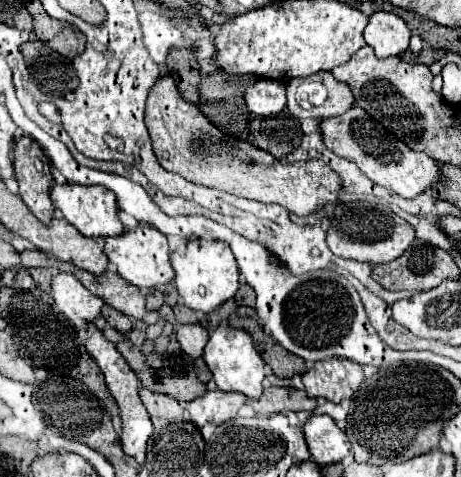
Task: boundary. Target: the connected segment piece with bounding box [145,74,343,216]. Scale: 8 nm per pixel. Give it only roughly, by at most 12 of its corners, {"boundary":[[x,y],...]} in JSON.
{"boundary":[[169,74],[145,124],[159,164],[297,216],[339,200],[321,160],[223,134]]}

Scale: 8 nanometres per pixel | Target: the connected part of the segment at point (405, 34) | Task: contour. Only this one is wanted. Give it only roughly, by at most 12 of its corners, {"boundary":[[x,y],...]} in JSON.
{"boundary":[[375,12],[365,42],[379,58],[399,56],[411,30],[393,12]]}

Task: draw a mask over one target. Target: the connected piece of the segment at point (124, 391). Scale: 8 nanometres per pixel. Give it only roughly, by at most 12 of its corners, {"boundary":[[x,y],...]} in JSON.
{"boundary":[[89,324],[85,348],[121,410],[121,446],[145,452],[153,432],[139,380]]}

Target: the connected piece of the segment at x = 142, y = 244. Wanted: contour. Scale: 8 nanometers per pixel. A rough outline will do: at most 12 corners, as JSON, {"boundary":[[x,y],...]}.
{"boundary":[[149,224],[105,238],[115,270],[141,288],[173,278],[167,238]]}

